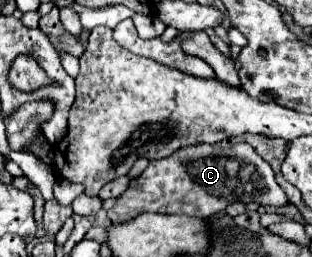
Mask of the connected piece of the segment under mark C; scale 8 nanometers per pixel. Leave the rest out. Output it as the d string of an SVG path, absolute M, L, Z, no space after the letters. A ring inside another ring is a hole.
M193 144L179 148L167 158L151 160L143 174L129 182L129 188L117 198L117 204L107 214L111 222L125 222L143 212L209 218L223 212L233 202L285 206L287 196L275 182L271 166L253 150L253 146L233 144L223 148L213 144Z

